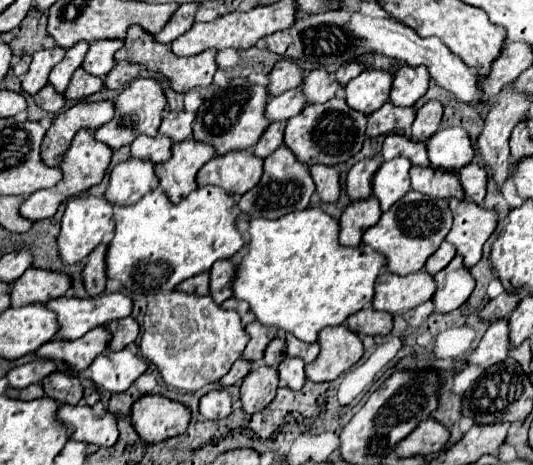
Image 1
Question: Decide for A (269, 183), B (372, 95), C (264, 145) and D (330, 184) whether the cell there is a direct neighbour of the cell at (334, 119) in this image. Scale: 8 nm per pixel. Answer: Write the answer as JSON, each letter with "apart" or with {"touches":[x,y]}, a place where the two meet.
{"A":{"touches":[296,156]},"B":{"touches":[354,109]},"C":{"touches":[284,132]},"D":{"touches":[324,163]}}

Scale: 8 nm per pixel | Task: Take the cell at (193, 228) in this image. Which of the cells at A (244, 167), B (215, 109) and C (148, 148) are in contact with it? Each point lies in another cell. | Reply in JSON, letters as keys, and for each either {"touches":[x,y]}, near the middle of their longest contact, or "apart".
{"A":{"touches":[220,187]},"B":"apart","C":"apart"}

